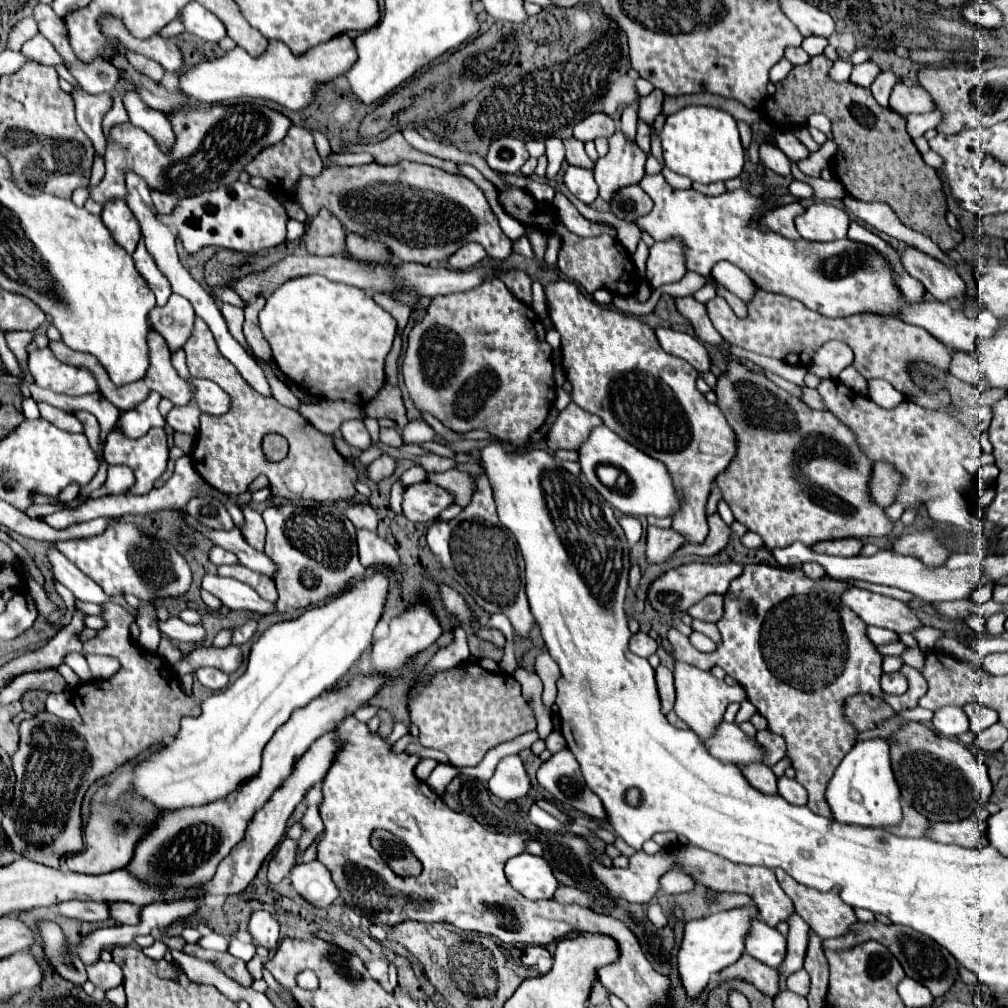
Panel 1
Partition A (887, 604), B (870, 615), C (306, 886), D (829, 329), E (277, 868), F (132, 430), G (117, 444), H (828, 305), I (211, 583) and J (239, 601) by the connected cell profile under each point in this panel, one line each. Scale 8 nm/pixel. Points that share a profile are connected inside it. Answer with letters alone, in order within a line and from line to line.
A B
C
D
E
F
G
H
I J

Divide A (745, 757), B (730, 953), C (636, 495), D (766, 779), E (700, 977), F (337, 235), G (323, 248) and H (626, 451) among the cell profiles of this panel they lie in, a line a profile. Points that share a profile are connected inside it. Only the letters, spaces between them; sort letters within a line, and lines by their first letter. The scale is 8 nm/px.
A
B E
C H
D
F G

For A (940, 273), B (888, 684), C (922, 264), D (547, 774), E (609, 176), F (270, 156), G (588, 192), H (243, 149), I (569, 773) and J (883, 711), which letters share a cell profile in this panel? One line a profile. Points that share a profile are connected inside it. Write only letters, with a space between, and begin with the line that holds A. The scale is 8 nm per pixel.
A C
B
D I
E
F
G
H
J

